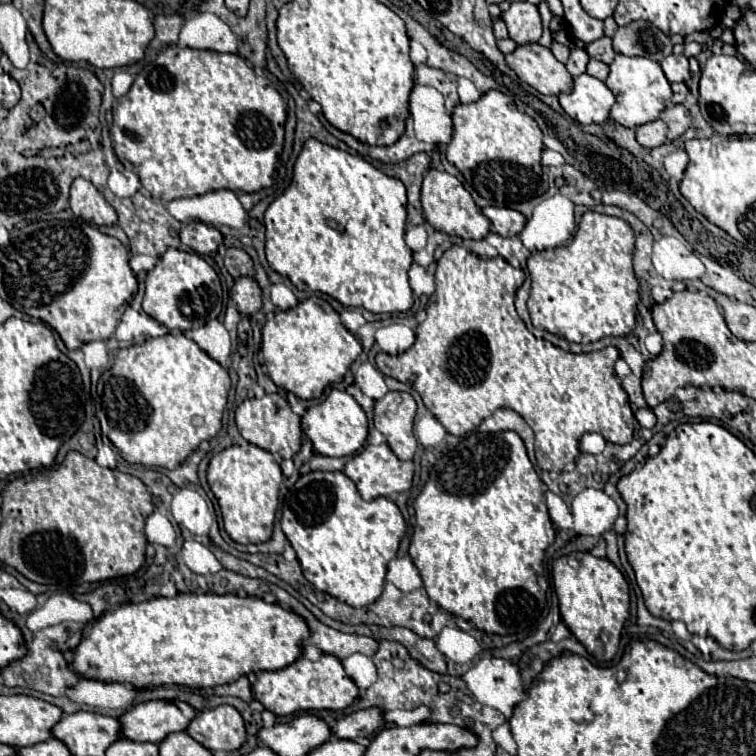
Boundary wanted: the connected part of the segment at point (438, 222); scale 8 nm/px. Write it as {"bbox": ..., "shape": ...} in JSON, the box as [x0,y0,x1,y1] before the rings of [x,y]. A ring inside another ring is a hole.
{"bbox":[421,168,491,240],"shape":[[[435,168],[427,170],[421,188],[421,206],[423,206],[425,220],[443,234],[459,236],[463,240],[483,240],[489,234],[491,222],[483,216],[483,212],[473,202],[471,194],[463,188],[463,184],[447,172],[439,172]]]}

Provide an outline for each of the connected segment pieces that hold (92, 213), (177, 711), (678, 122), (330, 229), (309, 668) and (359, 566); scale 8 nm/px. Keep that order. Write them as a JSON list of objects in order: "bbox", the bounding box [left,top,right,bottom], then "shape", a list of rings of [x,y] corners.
[{"bbox":[69,178,117,226],"shape":[[[85,178],[73,180],[69,204],[73,214],[81,216],[87,222],[93,222],[97,226],[117,224],[117,212],[113,210],[113,206],[107,204],[99,190]]]},{"bbox":[121,700,195,742],"shape":[[[151,700],[129,708],[121,718],[121,736],[133,742],[159,742],[169,732],[181,732],[193,720],[195,710],[179,700]]]},{"bbox":[661,104,691,140],"shape":[[[669,104],[663,112],[661,112],[661,120],[667,124],[669,128],[669,140],[679,138],[689,126],[691,126],[691,114],[683,104]]]},{"bbox":[265,138,413,314],"shape":[[[309,138],[295,162],[293,182],[265,212],[265,252],[269,266],[277,274],[287,276],[297,290],[323,292],[343,306],[359,306],[375,314],[407,312],[413,306],[413,292],[407,278],[413,252],[405,244],[405,204],[405,186],[399,178],[387,176],[361,156]]]},{"bbox":[253,654,359,716],"shape":[[[323,654],[317,662],[309,662],[301,656],[281,670],[259,672],[253,692],[255,700],[259,700],[265,710],[277,716],[289,716],[307,710],[343,710],[351,706],[359,694],[355,682],[345,674],[341,662],[331,654]]]},{"bbox":[281,472,407,606],"shape":[[[309,472],[285,496],[281,528],[297,552],[303,576],[317,590],[347,602],[369,606],[385,586],[385,572],[407,530],[397,504],[389,498],[365,502],[343,472]]]}]

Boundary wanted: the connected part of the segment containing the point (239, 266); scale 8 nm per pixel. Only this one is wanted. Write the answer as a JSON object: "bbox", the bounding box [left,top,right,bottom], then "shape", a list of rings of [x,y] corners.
{"bbox":[225,248,253,280],"shape":[[[227,248],[225,254],[225,268],[227,272],[237,280],[241,276],[245,278],[253,278],[253,260],[249,258],[249,254],[241,248]]]}

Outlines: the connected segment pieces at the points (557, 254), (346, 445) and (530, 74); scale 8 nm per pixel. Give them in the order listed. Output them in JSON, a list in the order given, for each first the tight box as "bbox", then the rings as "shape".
[{"bbox":[527,212,639,344],"shape":[[[585,212],[575,232],[575,238],[567,246],[531,254],[527,266],[533,282],[527,300],[527,310],[531,314],[533,326],[563,336],[565,340],[577,344],[589,344],[605,336],[631,334],[635,330],[635,316],[639,302],[639,282],[633,274],[633,246],[635,246],[635,236],[625,220],[599,212]]]},{"bbox":[301,388,369,456],"shape":[[[333,388],[323,402],[319,402],[307,410],[307,414],[301,420],[301,426],[319,454],[323,454],[323,456],[351,456],[365,446],[369,422],[367,422],[363,408],[355,402],[353,396]]]},{"bbox":[507,44,573,94],"shape":[[[539,44],[517,46],[513,54],[507,54],[507,66],[541,94],[563,94],[573,90],[573,78],[549,48]]]}]

